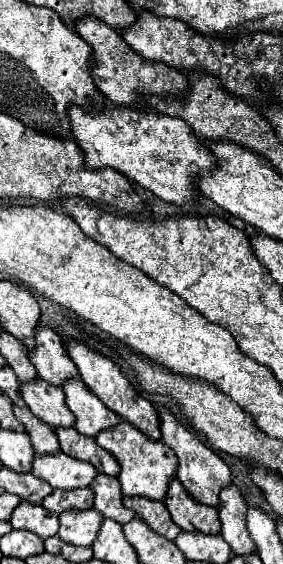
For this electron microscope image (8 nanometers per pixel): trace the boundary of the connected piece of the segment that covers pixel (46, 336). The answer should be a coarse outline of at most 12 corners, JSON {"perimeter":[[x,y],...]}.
{"perimeter":[[50,328],[36,330],[30,354],[38,376],[62,386],[80,376]]}

